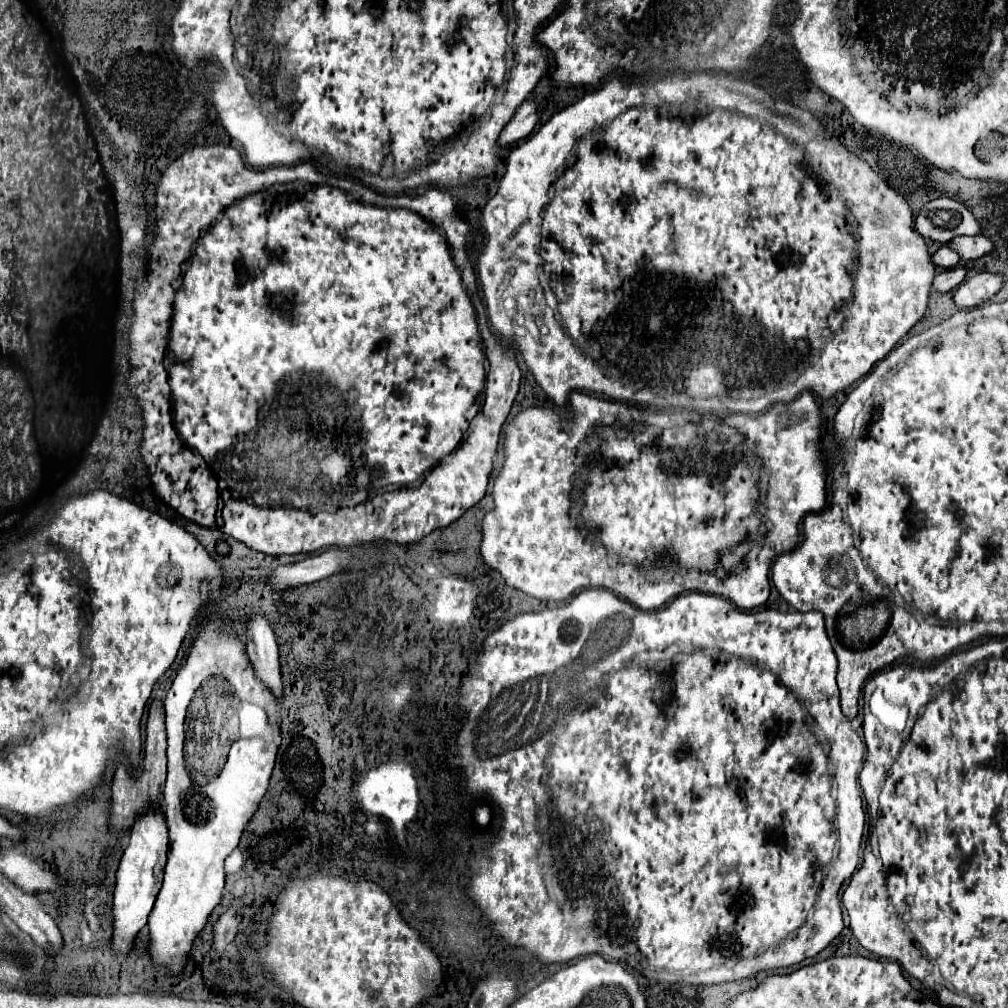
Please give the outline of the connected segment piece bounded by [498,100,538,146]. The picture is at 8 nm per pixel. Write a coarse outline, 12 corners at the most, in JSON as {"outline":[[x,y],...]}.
{"outline":[[526,100],[498,136],[498,146],[526,138],[538,122],[538,104]]}

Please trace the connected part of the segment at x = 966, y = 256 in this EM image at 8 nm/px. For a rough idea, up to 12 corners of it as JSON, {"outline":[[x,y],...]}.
{"outline":[[982,234],[956,236],[948,246],[960,260],[976,260],[994,248]]}

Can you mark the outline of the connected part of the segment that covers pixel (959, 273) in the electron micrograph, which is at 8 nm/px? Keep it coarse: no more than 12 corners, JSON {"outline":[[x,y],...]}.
{"outline":[[956,266],[940,272],[932,286],[950,292],[966,278],[966,268]]}

